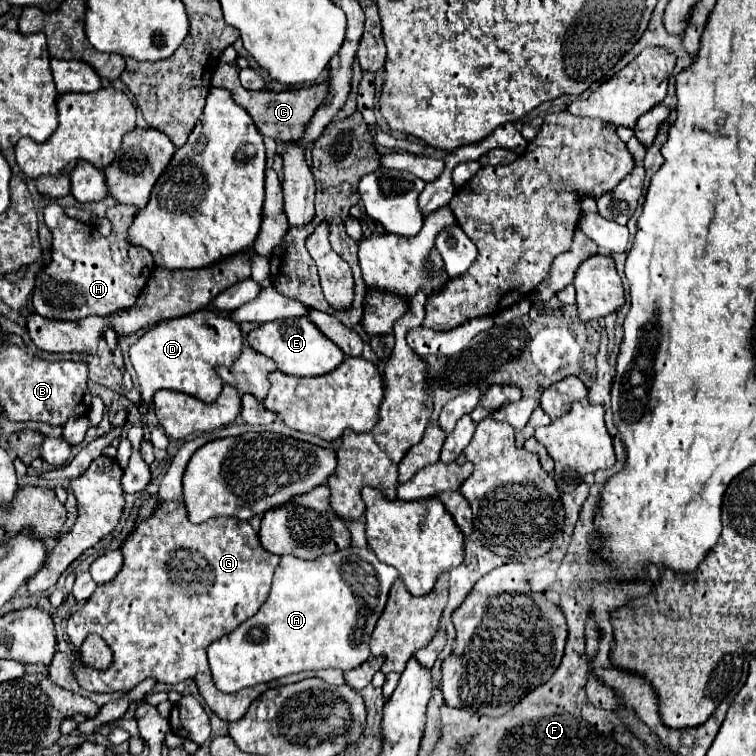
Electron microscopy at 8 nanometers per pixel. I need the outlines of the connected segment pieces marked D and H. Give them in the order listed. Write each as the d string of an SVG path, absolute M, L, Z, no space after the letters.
M212 310L160 322L130 348L130 362L140 380L142 400L148 404L158 390L166 388L190 394L208 404L214 402L222 392L222 380L216 374L216 366L232 366L240 356L242 344L244 338L238 324L232 324L232 320Z
M58 204L46 206L44 218L52 232L52 262L36 278L32 296L36 314L54 320L82 320L86 316L110 316L118 308L134 306L154 264L146 248L132 246L130 254L128 238L120 236L120 204L108 208L108 220L112 222L112 234L108 238L100 236L96 228L66 216Z

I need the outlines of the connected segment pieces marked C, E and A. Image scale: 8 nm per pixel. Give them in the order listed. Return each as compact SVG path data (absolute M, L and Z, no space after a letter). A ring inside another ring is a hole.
M220 62L214 76L212 76L212 86L226 88L232 94L232 100L242 106L254 120L258 132L262 136L274 136L280 142L296 142L308 120L312 118L314 110L320 106L324 96L328 94L328 82L320 86L310 86L310 88L300 88L300 90L288 90L288 92L256 92L256 90L246 90L240 80L238 80L238 68L232 64Z
M292 318L284 322L272 322L272 324L260 324L256 326L248 338L248 346L254 348L256 352L268 356L270 360L276 362L278 370L288 374L288 376L300 376L300 378L310 378L310 376L324 376L332 372L342 360L344 352L332 344L308 318Z
M350 546L318 560L284 556L264 606L208 648L216 688L232 694L294 672L358 668L370 658L370 636L396 578L396 568L380 562L370 548ZM354 588L362 590L362 600ZM254 628L262 630L262 638L252 636Z

